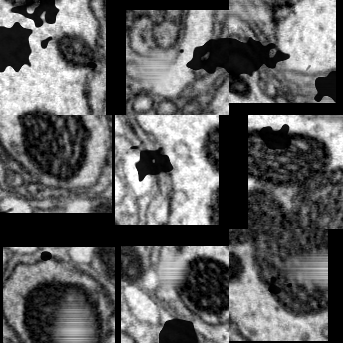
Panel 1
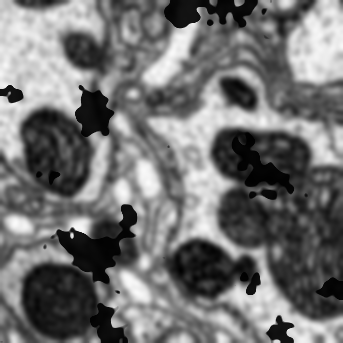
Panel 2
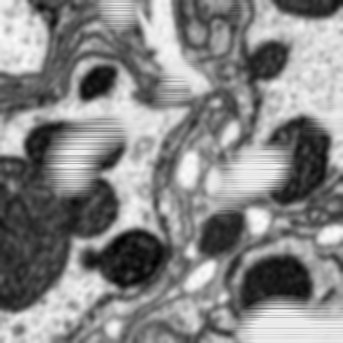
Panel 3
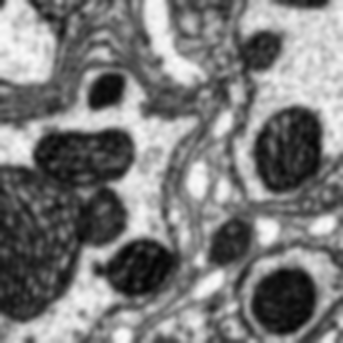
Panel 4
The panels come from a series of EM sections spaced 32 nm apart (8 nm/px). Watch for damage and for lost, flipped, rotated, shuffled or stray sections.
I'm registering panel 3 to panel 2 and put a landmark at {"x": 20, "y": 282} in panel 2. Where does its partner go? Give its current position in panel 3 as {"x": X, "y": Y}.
{"x": 314, "y": 272}

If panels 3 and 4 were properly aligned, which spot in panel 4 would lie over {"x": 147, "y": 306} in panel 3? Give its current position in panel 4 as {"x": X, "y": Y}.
{"x": 155, "y": 316}

